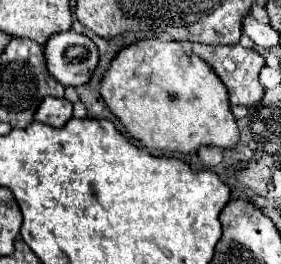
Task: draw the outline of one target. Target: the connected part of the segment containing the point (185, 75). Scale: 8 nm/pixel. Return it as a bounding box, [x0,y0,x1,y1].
[100,38,238,154]

